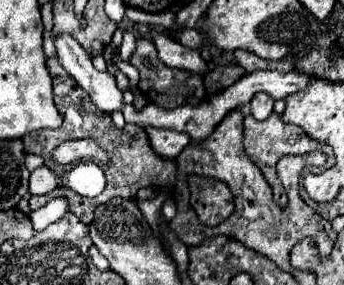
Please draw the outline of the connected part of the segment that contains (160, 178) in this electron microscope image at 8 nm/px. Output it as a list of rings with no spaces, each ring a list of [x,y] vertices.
[[[53,56],[53,58],[49,58],[49,60],[47,60],[47,70],[49,70],[49,74],[51,74],[51,78],[53,78],[55,104],[57,104],[57,108],[59,108],[59,112],[61,112],[61,116],[63,116],[63,124],[61,124],[61,128],[57,128],[57,130],[41,130],[41,132],[33,132],[33,134],[29,134],[29,136],[21,138],[21,140],[23,140],[23,144],[25,144],[25,152],[31,152],[31,154],[39,154],[39,156],[43,156],[45,166],[49,166],[53,172],[61,174],[61,172],[65,172],[65,170],[67,170],[67,166],[59,166],[59,164],[53,160],[53,150],[55,150],[59,144],[67,142],[67,140],[91,138],[91,140],[99,142],[99,146],[101,146],[101,148],[109,154],[109,162],[107,162],[107,164],[99,162],[99,164],[101,164],[101,168],[105,170],[107,186],[105,186],[105,190],[103,190],[102,194],[92,200],[84,200],[83,197],[79,196],[79,194],[66,187],[56,188],[49,192],[49,194],[44,195],[47,196],[47,200],[33,200],[34,195],[32,195],[31,200],[29,200],[31,210],[37,210],[37,208],[45,206],[47,201],[51,200],[51,198],[65,196],[69,201],[69,206],[71,206],[71,212],[73,212],[73,214],[75,214],[81,222],[91,224],[95,208],[97,208],[99,204],[107,202],[111,196],[121,196],[121,198],[131,198],[131,200],[135,200],[135,194],[137,194],[137,190],[139,190],[139,188],[145,188],[145,186],[155,186],[155,188],[173,188],[173,186],[175,186],[175,182],[177,182],[177,162],[175,162],[175,160],[171,160],[171,158],[161,158],[161,156],[159,156],[159,154],[151,148],[151,144],[149,144],[149,136],[147,136],[145,128],[133,126],[133,124],[127,124],[127,132],[119,132],[119,130],[115,130],[115,126],[113,126],[113,122],[111,122],[111,116],[95,108],[95,104],[89,100],[89,94],[87,94],[83,88],[79,88],[79,84],[77,84],[77,82],[75,82],[75,80],[73,80],[73,78],[71,78],[71,76],[69,76],[63,68],[61,68],[61,64],[57,62],[57,56]]]

